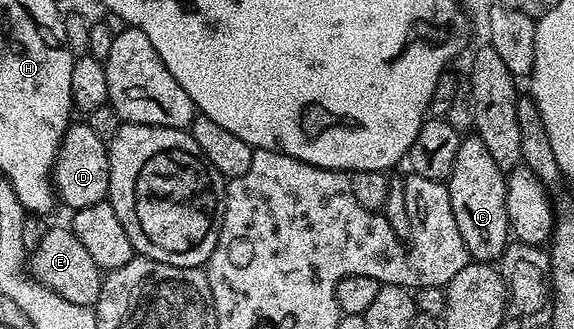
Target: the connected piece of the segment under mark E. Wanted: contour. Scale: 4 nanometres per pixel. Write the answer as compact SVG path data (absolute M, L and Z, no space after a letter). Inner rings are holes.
M49 226L40 244L31 248L26 267L37 283L74 305L95 308L102 293L105 272L101 271L94 257L90 257L90 249L86 249L86 245L82 245L82 241L78 241L76 234L67 226Z

